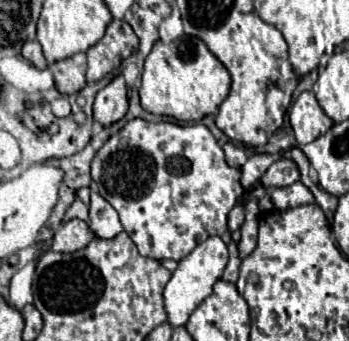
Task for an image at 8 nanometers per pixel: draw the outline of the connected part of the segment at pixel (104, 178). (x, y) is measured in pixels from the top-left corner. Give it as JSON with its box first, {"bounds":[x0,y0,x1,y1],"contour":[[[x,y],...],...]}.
{"bounds":[91,118,243,260],"contour":[[[139,118],[129,120],[95,154],[91,176],[99,194],[117,210],[119,220],[135,242],[139,254],[155,260],[181,260],[197,244],[207,240],[209,234],[223,236],[227,230],[227,214],[243,194],[243,186],[239,182],[241,170],[231,168],[225,162],[223,148],[203,124],[179,126],[173,122],[147,122]]]}

